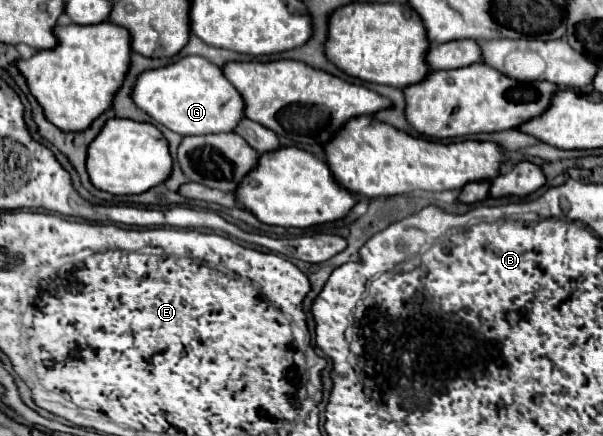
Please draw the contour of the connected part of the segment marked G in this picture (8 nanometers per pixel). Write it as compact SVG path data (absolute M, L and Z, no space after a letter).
M187 56L171 66L143 72L137 78L133 100L153 120L181 136L233 132L245 118L245 102L237 88L225 78L221 66L203 56Z

